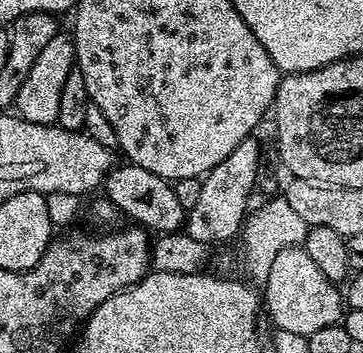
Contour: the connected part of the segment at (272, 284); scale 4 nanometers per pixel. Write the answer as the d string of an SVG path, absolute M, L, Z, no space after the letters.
M303 246L282 249L274 257L274 265L270 265L270 273L262 284L262 307L267 318L272 318L276 331L307 336L318 333L318 329L337 326L346 311L341 288L319 271Z

